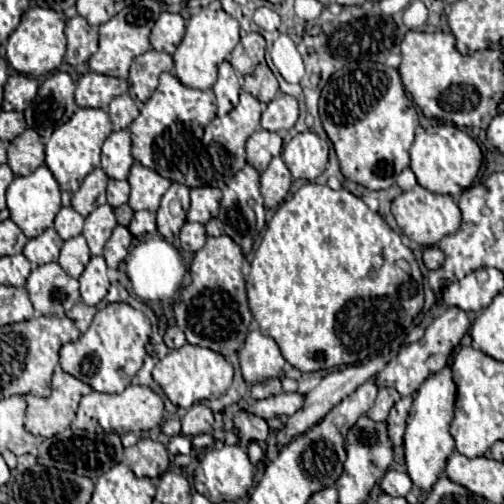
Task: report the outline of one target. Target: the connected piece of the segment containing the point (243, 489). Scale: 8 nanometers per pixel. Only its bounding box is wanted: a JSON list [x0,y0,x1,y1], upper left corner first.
[194,445,254,503]

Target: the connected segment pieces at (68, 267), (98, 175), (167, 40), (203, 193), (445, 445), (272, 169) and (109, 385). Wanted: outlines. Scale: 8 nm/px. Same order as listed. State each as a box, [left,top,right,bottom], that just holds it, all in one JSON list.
[[58,235,90,277],[72,167,106,217],[150,13,184,53],[188,187,222,223],[404,367,456,491],[260,157,292,209],[60,303,150,393]]

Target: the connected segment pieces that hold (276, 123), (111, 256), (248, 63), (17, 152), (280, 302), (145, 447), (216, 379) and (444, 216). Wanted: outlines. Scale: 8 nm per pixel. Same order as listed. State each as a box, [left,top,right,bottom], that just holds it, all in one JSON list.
[[262,95,298,131],[102,225,132,269],[230,33,266,75],[8,129,44,175],[246,183,424,373],[124,439,170,481],[152,345,232,409],[392,185,462,247]]

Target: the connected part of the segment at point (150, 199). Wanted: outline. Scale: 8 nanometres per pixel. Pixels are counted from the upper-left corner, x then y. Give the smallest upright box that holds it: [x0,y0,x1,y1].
[128,161,172,211]

